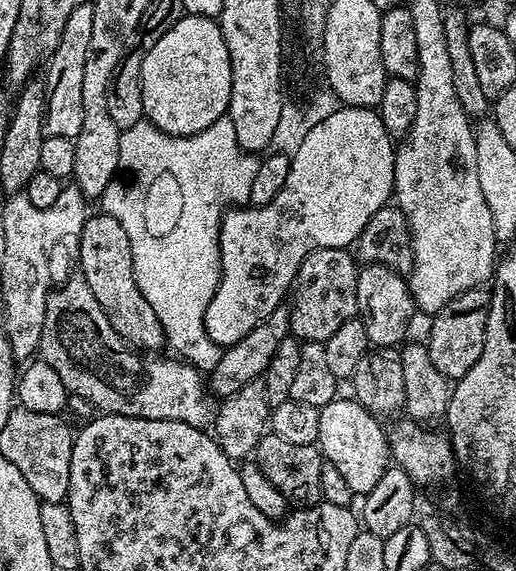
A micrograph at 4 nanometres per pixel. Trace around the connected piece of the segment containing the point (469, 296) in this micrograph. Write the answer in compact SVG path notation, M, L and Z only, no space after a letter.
M488 289L468 290L455 296L441 310L432 315L429 326L427 347L431 361L448 380L467 376L475 368L475 360L483 356L483 340L487 336L487 316L489 315Z

